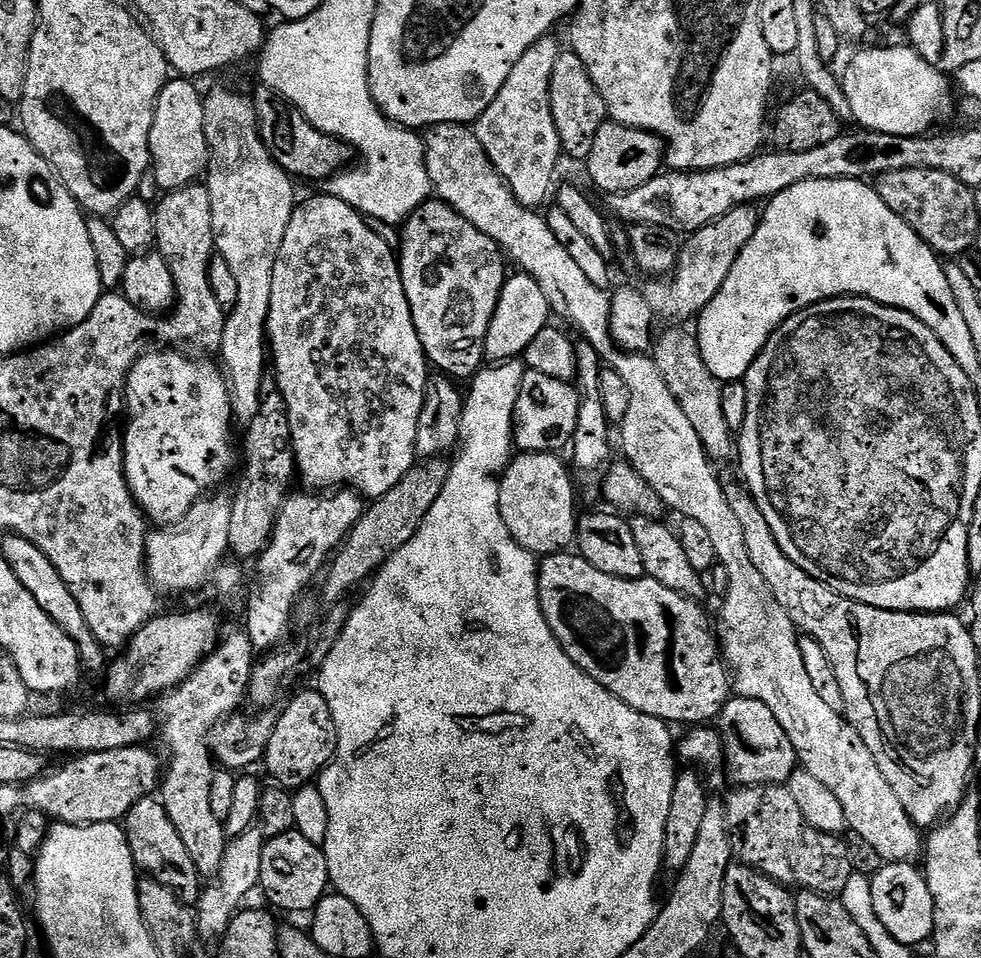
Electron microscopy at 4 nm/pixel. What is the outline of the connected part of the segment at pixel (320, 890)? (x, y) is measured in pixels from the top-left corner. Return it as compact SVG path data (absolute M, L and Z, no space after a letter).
M295 830L265 839L259 891L264 892L265 898L273 904L273 909L311 913L329 888L328 867L321 845L302 838L302 834Z

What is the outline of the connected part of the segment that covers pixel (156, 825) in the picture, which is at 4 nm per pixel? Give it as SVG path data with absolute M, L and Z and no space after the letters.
M155 795L141 798L123 816L122 827L130 842L137 869L166 886L166 890L173 892L185 904L195 905L202 891L202 877L194 866L194 858L190 858L186 845L182 843L182 837L178 835L174 822L170 822L170 814L166 814L163 803Z

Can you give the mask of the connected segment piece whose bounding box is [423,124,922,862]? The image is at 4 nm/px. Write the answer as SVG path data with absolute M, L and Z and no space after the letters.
M437 124L423 137L424 161L428 177L432 183L432 191L445 204L449 204L466 222L478 226L482 234L494 238L494 242L500 247L501 252L509 261L517 265L519 271L525 272L538 286L542 286L542 294L546 294L546 302L552 307L553 313L564 320L569 320L574 327L580 331L580 336L587 344L592 340L592 332L604 332L604 340L596 340L600 344L597 352L601 361L607 367L613 368L618 374L622 374L626 386L630 391L630 409L626 418L620 425L622 431L622 448L626 454L625 459L632 465L637 473L646 479L647 484L659 494L659 498L671 511L678 512L683 519L696 520L703 525L709 533L716 554L717 563L727 569L730 579L727 596L723 597L720 608L721 624L718 624L718 643L728 665L731 683L737 696L754 698L758 702L766 702L770 710L774 710L774 718L782 722L782 730L794 742L797 761L802 765L803 771L814 774L818 782L830 786L842 802L842 810L846 810L848 828L857 832L870 842L874 849L882 856L885 862L912 862L922 852L922 832L909 820L902 802L898 802L898 794L894 794L894 786L882 774L880 764L874 758L870 746L856 733L856 729L841 713L830 710L826 701L814 690L810 683L810 677L806 675L806 665L802 662L802 650L800 649L800 636L794 621L786 610L774 598L770 586L766 586L766 578L755 568L754 562L750 562L750 554L747 551L746 538L743 537L742 525L735 517L730 502L726 499L724 484L718 480L713 469L713 463L705 451L705 448L690 423L682 406L668 390L662 374L658 374L658 366L651 355L621 350L612 335L612 301L609 293L603 288L594 286L586 273L576 265L574 258L562 247L562 242L552 239L547 227L546 220L539 211L522 206L518 198L508 189L507 184L501 176L496 173L496 167L490 162L490 158L484 153L482 142L478 142L475 131L463 124Z

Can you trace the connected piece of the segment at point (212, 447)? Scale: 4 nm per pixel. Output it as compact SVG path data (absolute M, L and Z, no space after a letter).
M149 350L136 361L135 366L128 375L127 395L130 397L130 412L132 408L132 421L126 424L122 435L124 438L124 476L128 479L128 489L136 499L136 505L153 525L171 526L183 520L185 514L191 510L193 503L205 495L208 487L216 488L228 476L232 468L232 395L228 392L228 381L219 363L211 364L211 359L197 358L192 354L185 354L180 350Z

